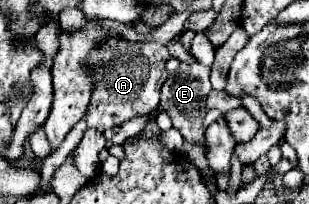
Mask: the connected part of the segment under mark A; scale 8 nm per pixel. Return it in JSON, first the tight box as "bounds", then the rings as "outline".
{"bounds":[86,39,168,133],"outline":[[[108,39],[92,51],[90,61],[96,65],[92,79],[96,79],[96,87],[86,111],[88,127],[102,133],[122,125],[128,119],[148,115],[160,103],[160,87],[168,79],[168,59],[168,47],[162,43],[132,43],[126,39]]]}

